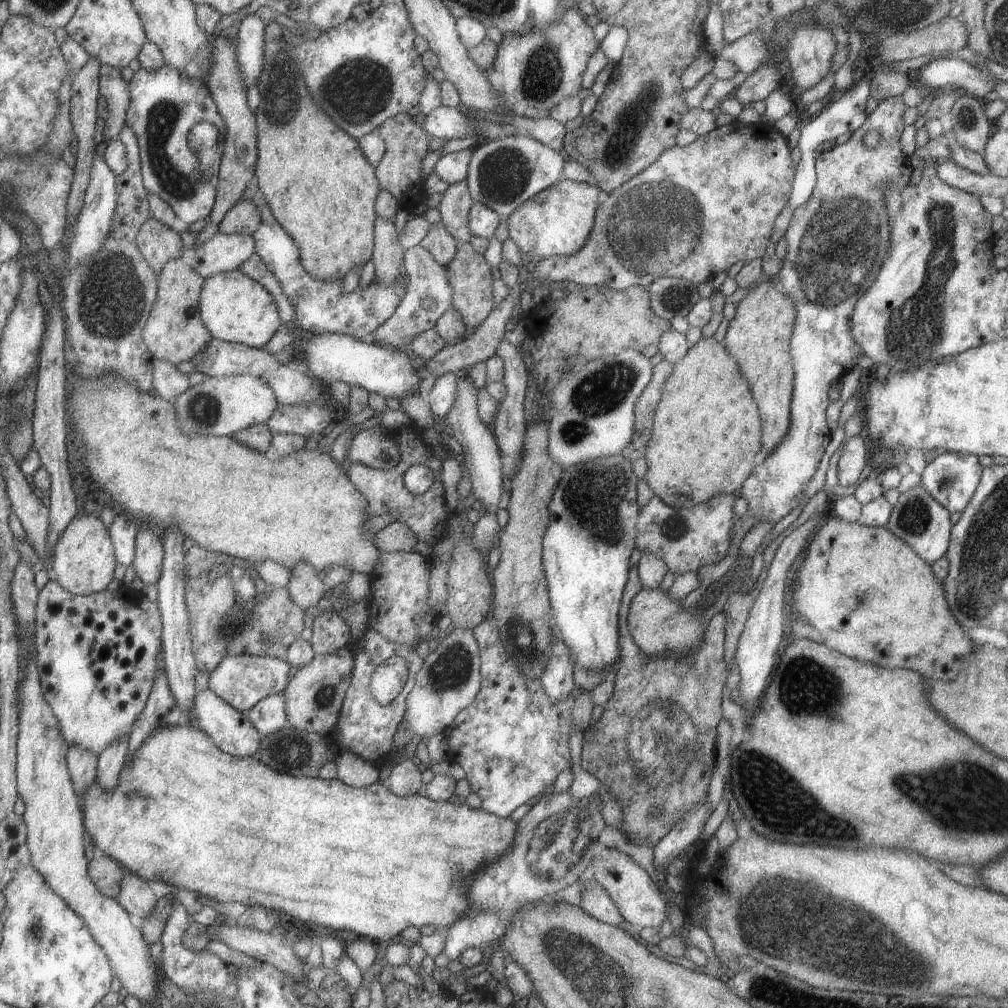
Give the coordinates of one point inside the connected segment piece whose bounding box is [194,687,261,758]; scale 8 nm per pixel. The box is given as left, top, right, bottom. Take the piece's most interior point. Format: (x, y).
(230, 730)

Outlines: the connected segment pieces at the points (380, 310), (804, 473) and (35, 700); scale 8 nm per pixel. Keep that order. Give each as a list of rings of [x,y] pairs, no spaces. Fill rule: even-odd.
[[[246,190],[243,199],[249,199],[260,210],[260,223],[252,232],[254,252],[263,261],[267,270],[273,274],[281,287],[281,292],[287,297],[293,307],[292,326],[307,334],[341,333],[351,335],[367,344],[373,343],[373,331],[393,314],[408,283],[407,274],[401,275],[394,283],[382,285],[371,281],[368,285],[358,284],[351,292],[343,292],[341,279],[335,277],[328,281],[311,276],[301,266],[295,241],[281,228],[275,220],[270,208],[259,196],[258,191]]]
[[[901,95],[887,97],[885,100],[880,101],[870,114],[865,115],[864,121],[859,125],[859,128],[856,128],[853,132],[851,132],[847,141],[839,145],[835,144],[829,150],[825,150],[817,154],[813,158],[814,171],[816,174],[816,181],[813,190],[811,191],[811,194],[809,195],[809,198],[805,204],[800,204],[798,207],[795,207],[792,210],[792,215],[789,224],[787,225],[787,230],[784,232],[783,236],[786,242],[786,253],[782,258],[782,266],[779,269],[777,278],[775,279],[779,291],[781,291],[783,294],[786,294],[786,297],[790,298],[790,301],[794,304],[794,309],[796,310],[796,317],[789,343],[789,354],[792,360],[792,369],[794,372],[792,382],[792,397],[789,409],[789,428],[788,431],[785,432],[784,437],[780,438],[778,445],[773,447],[768,452],[766,459],[764,459],[760,464],[755,465],[752,468],[751,474],[745,478],[740,485],[739,497],[743,498],[747,504],[747,510],[745,511],[744,515],[742,515],[745,518],[753,516],[753,518],[758,520],[758,522],[761,520],[761,522],[774,524],[778,520],[781,520],[786,514],[789,514],[789,512],[791,512],[795,506],[799,506],[799,502],[801,502],[801,498],[803,498],[803,490],[805,490],[807,482],[811,480],[811,476],[815,474],[817,465],[819,462],[821,462],[821,455],[831,440],[831,431],[827,428],[827,424],[825,423],[825,408],[827,408],[827,406],[830,404],[830,400],[826,396],[827,390],[829,390],[829,386],[831,383],[833,384],[835,380],[841,380],[841,377],[849,372],[849,370],[853,368],[853,365],[855,365],[856,361],[859,359],[857,357],[861,354],[861,352],[860,348],[857,346],[857,343],[851,336],[849,330],[849,317],[852,313],[856,300],[860,298],[867,288],[869,288],[869,285],[874,281],[875,275],[880,269],[885,251],[888,247],[889,225],[887,222],[887,213],[882,203],[882,191],[880,188],[889,187],[890,189],[898,189],[899,187],[909,184],[909,175],[913,169],[910,167],[909,158],[903,155],[903,152],[901,152],[901,148],[899,147],[899,135],[905,126],[903,124],[901,115],[903,112],[905,112],[905,109],[906,107],[903,105],[903,101],[901,101]],[[871,129],[878,130],[881,133],[881,140],[875,148],[868,149],[861,144],[861,136],[863,136],[867,130]]]
[[[34,643],[28,646],[28,659],[20,670],[18,680],[18,737],[16,738],[16,791],[24,802],[22,814],[26,824],[27,846],[30,850],[32,866],[41,874],[46,885],[65,901],[71,910],[74,910],[87,929],[93,940],[100,946],[109,961],[112,976],[117,976],[121,987],[125,988],[126,994],[131,994],[141,1002],[151,1005],[155,994],[155,968],[158,960],[149,955],[149,946],[143,940],[142,932],[129,921],[128,912],[115,901],[100,893],[87,872],[88,862],[85,859],[83,846],[87,832],[84,830],[82,805],[73,790],[70,774],[66,765],[66,750],[68,746],[58,729],[58,720],[51,712],[50,706],[42,697],[42,688],[36,669],[36,650]]]

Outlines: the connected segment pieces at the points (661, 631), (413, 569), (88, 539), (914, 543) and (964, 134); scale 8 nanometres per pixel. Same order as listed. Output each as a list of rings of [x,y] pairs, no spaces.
[[[641,587],[639,592],[633,596],[630,600],[627,615],[627,626],[629,634],[635,643],[635,646],[639,648],[645,656],[652,654],[661,653],[665,650],[682,650],[679,655],[690,655],[702,641],[704,637],[705,627],[701,624],[701,610],[697,610],[696,604],[693,605],[689,610],[681,610],[681,600],[673,601],[669,600],[667,592],[657,589],[648,589]]]
[[[395,550],[379,553],[375,566],[369,574],[371,594],[368,628],[377,629],[387,640],[394,643],[411,645],[419,640],[416,624],[428,610],[428,576],[430,564],[427,558],[417,552]]]
[[[93,514],[75,515],[62,530],[52,550],[52,571],[55,580],[74,595],[88,595],[105,589],[113,578],[116,558],[103,522]]]
[[[919,484],[899,494],[885,527],[893,536],[909,546],[921,560],[930,565],[941,558],[949,546],[952,527],[949,514],[950,512],[931,498],[931,495]]]
[[[961,92],[948,113],[957,144],[980,155],[989,138],[989,122],[983,102]]]

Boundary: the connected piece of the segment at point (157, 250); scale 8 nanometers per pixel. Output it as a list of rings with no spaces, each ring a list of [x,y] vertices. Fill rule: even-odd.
[[[153,217],[145,219],[139,226],[136,245],[156,274],[168,260],[179,259],[184,250],[179,235]]]

